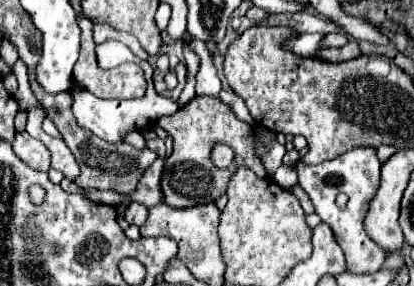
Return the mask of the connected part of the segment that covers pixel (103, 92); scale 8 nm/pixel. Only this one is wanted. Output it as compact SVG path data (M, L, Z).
M81 16L79 28L81 28L81 54L79 54L79 60L77 60L75 70L73 70L73 80L77 84L81 84L83 88L87 88L97 98L125 98L125 100L141 98L145 94L145 88L147 88L147 82L145 82L141 68L135 64L122 64L112 70L101 70L97 66L97 60L95 60L95 42L91 36L93 34L91 20Z

